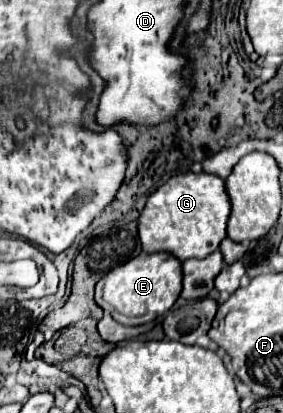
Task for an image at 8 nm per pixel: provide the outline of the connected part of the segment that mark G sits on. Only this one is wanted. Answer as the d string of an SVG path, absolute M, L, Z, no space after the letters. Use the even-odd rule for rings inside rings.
M178 174L154 190L138 218L138 238L142 252L168 252L180 262L188 258L206 258L226 238L226 222L230 216L230 198L224 180L214 174Z

